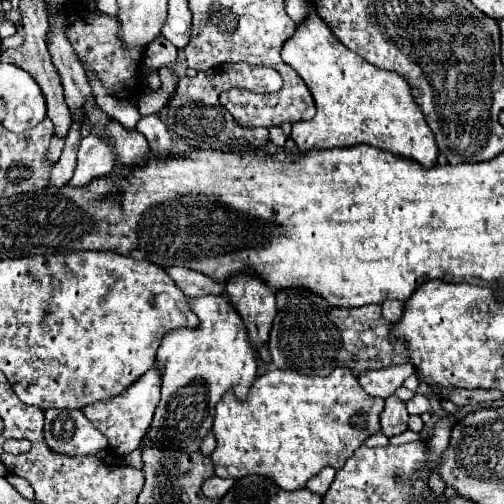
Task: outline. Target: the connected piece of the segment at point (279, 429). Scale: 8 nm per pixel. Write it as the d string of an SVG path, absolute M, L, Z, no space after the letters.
M344 366L336 368L326 378L302 376L292 370L278 370L278 368L268 370L266 374L254 380L248 398L244 402L238 402L234 394L228 392L216 404L212 428L216 438L216 450L212 452L216 476L238 480L248 474L258 474L270 478L282 490L298 490L326 466L340 470L348 460L348 456L352 456L352 452L358 446L362 446L362 442L368 436L380 432L378 418L382 408L384 400L366 394L360 388L358 378L354 378L352 372Z

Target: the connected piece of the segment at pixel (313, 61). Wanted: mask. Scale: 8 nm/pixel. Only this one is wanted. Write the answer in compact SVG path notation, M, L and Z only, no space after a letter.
M310 10L310 14L298 24L294 36L284 44L282 60L300 74L316 102L316 116L292 126L290 136L300 152L310 148L328 150L368 144L416 160L426 168L436 164L438 148L434 134L416 106L408 82L400 74L380 70L348 50L336 40L332 28L328 28L314 10Z

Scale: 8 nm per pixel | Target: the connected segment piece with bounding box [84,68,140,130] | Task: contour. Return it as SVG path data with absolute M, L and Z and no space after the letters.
M84 68L86 70L86 76L88 76L88 82L94 90L94 98L96 98L96 104L100 104L100 108L104 108L104 112L108 112L110 118L118 120L120 124L124 124L124 128L128 130L134 130L136 128L136 122L140 120L140 112L128 104L128 100L118 100L118 98L112 98L106 94L102 82L94 76L92 70Z

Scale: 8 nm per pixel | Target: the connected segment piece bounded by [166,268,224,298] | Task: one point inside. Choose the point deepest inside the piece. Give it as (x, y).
(193, 284)

